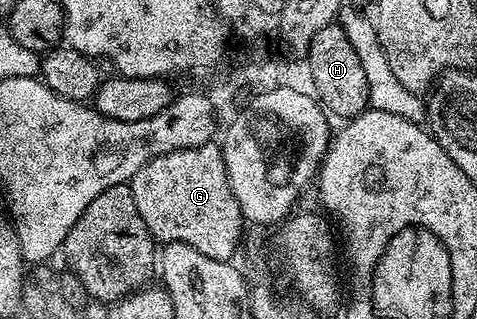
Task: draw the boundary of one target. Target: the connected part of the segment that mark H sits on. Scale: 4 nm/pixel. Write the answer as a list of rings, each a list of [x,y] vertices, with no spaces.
[[[337,23],[320,27],[320,31],[312,35],[312,43],[305,60],[310,61],[313,92],[331,114],[339,113],[342,119],[353,119],[367,109],[370,103],[368,75],[364,75],[364,67],[360,64],[360,55],[356,55],[356,47],[348,43],[348,35],[344,35],[344,31]]]

